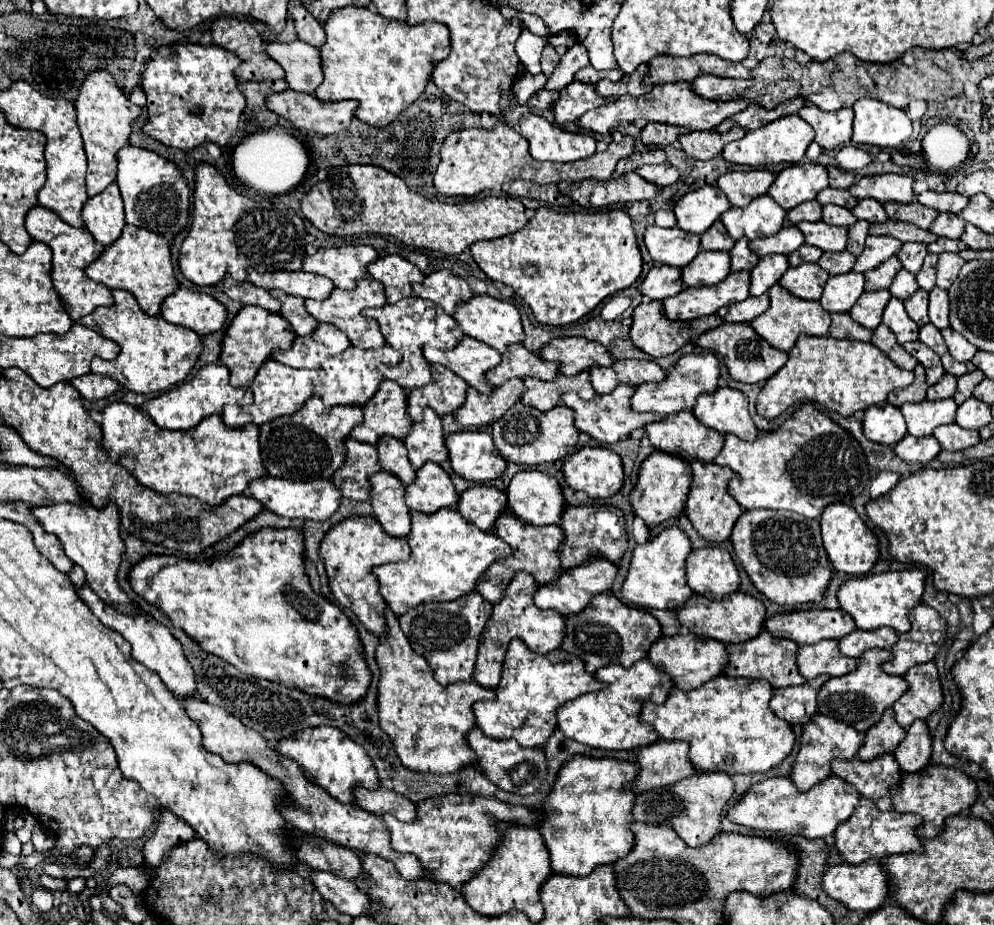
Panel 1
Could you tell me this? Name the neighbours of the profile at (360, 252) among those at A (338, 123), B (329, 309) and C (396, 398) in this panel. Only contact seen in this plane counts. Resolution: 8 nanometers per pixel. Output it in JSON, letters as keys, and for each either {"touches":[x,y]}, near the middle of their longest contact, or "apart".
{"A":"apart","B":{"touches":[350,289]},"C":"apart"}

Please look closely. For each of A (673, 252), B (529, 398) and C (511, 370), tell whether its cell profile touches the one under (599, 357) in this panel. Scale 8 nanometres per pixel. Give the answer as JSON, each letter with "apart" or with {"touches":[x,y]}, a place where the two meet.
{"A":"apart","B":{"touches":[573,375]},"C":{"touches":[550,360]}}

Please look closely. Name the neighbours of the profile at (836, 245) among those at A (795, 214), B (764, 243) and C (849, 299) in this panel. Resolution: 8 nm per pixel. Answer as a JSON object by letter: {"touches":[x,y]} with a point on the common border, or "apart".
{"A":{"touches":[809,221]},"B":{"touches":[801,233]},"C":"apart"}

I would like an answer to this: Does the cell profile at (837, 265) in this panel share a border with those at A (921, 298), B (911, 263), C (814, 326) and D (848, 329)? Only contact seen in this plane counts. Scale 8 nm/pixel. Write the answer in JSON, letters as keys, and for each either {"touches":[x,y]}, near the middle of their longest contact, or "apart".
{"A":"apart","B":"apart","C":"apart","D":"apart"}

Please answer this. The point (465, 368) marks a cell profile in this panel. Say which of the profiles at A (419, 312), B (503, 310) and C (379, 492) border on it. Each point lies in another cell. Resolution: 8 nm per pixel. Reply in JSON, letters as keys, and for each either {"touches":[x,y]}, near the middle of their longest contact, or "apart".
{"A":{"touches":[437,348]},"B":{"touches":[484,343]},"C":"apart"}

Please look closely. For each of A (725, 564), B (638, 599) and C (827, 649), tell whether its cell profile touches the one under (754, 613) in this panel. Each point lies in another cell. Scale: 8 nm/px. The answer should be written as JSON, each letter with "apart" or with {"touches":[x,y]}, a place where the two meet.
{"A":{"touches":[714,599]},"B":{"touches":[686,603]},"C":"apart"}

